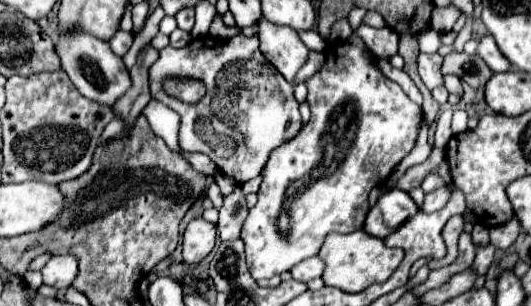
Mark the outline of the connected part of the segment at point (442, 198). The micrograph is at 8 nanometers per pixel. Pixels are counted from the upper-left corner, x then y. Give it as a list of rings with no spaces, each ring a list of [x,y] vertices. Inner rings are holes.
[[[442,186],[442,188],[438,188],[438,190],[430,192],[430,194],[426,194],[424,204],[420,206],[420,210],[426,212],[426,214],[436,212],[436,210],[440,210],[440,208],[448,202],[448,196],[450,196],[450,188],[448,188],[448,186]]]

